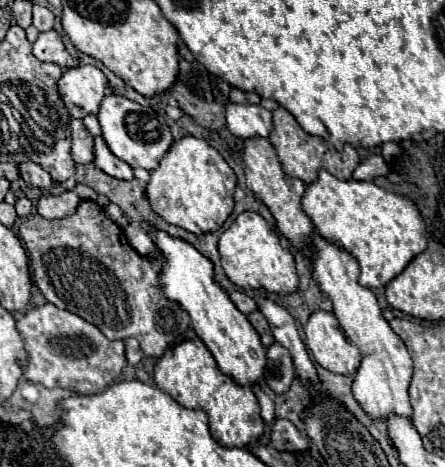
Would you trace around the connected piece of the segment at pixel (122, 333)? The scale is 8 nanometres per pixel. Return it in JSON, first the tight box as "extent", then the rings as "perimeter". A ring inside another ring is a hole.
{"extent":[19,200,189,358],"perimeter":[[[83,200],[71,216],[59,220],[47,220],[39,214],[31,214],[21,222],[19,236],[29,254],[33,282],[47,298],[47,302],[85,318],[103,334],[105,330],[117,330],[117,338],[137,338],[143,354],[159,358],[167,350],[167,346],[171,346],[175,338],[183,336],[183,332],[189,328],[189,314],[185,314],[185,310],[181,310],[181,306],[177,306],[175,302],[169,302],[161,292],[161,262],[149,262],[147,258],[139,256],[129,246],[125,232],[111,218],[107,218],[103,208],[95,202]]]}

